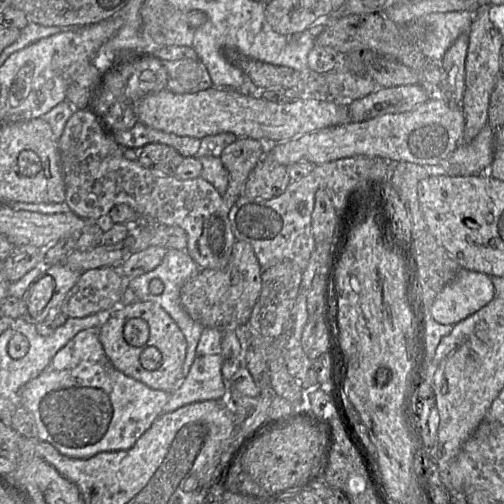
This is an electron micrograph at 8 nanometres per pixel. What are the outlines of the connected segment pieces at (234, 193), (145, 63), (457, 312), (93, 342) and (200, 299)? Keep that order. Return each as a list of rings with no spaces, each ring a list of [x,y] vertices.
[[[237,138],[220,155],[229,175],[227,191],[222,196],[229,210],[244,195],[243,191],[250,172],[263,158],[263,148],[259,140]]]
[[[139,52],[133,56],[122,56],[113,63],[113,68],[103,73],[101,83],[99,84],[90,106],[90,109],[103,124],[103,131],[111,134],[112,131],[128,130],[137,122],[135,114],[136,103],[144,96],[158,92],[166,87],[167,71],[161,59],[158,59],[147,52]]]
[[[460,268],[455,278],[436,296],[429,312],[443,325],[455,325],[474,314],[495,298],[490,277]]]
[[[97,329],[78,332],[52,358],[48,366],[20,391],[20,405],[31,412],[36,438],[54,446],[61,454],[86,459],[99,452],[127,450],[162,414],[170,392],[154,390],[118,371],[107,358]]]
[[[236,240],[227,266],[221,270],[200,269],[199,273],[184,284],[180,292],[180,302],[187,314],[204,328],[235,330],[249,321],[254,305],[260,295],[262,267],[253,247],[246,241]]]

